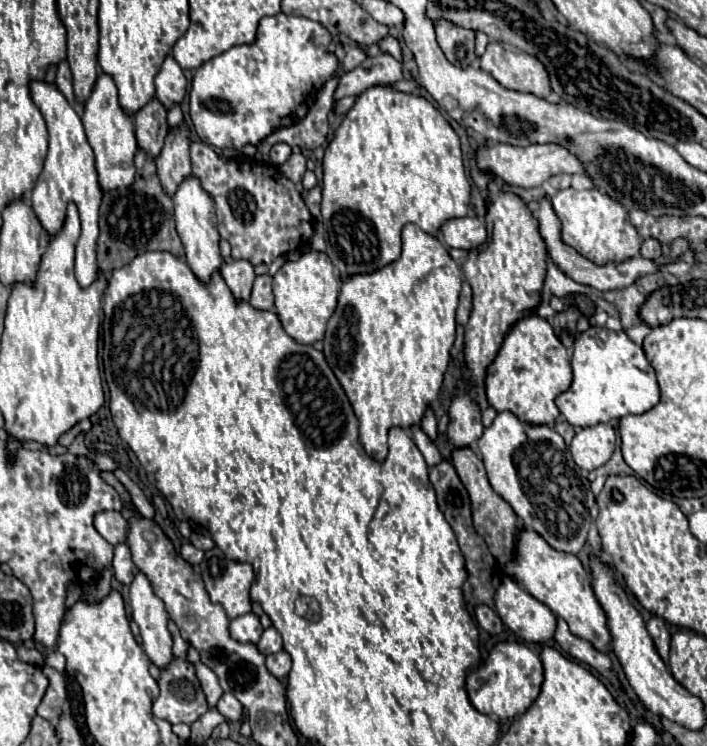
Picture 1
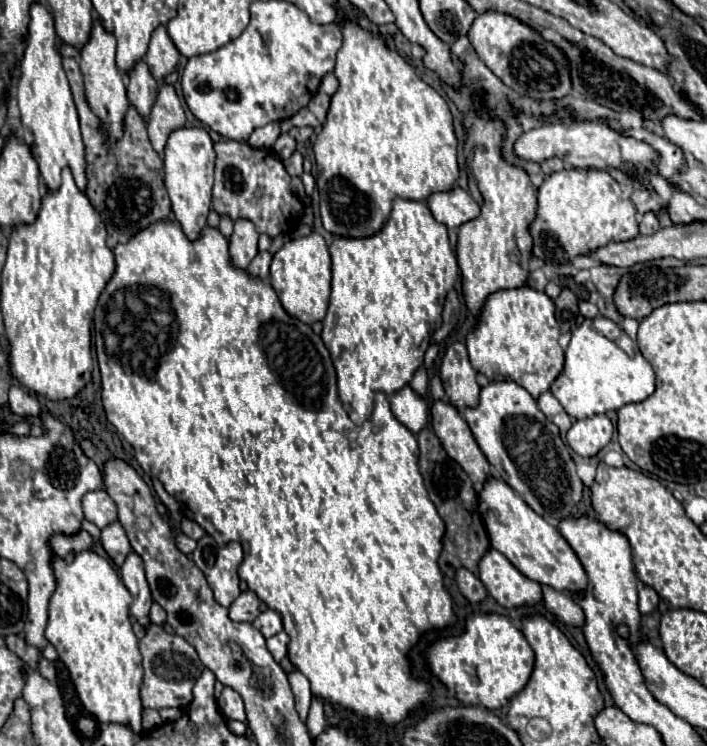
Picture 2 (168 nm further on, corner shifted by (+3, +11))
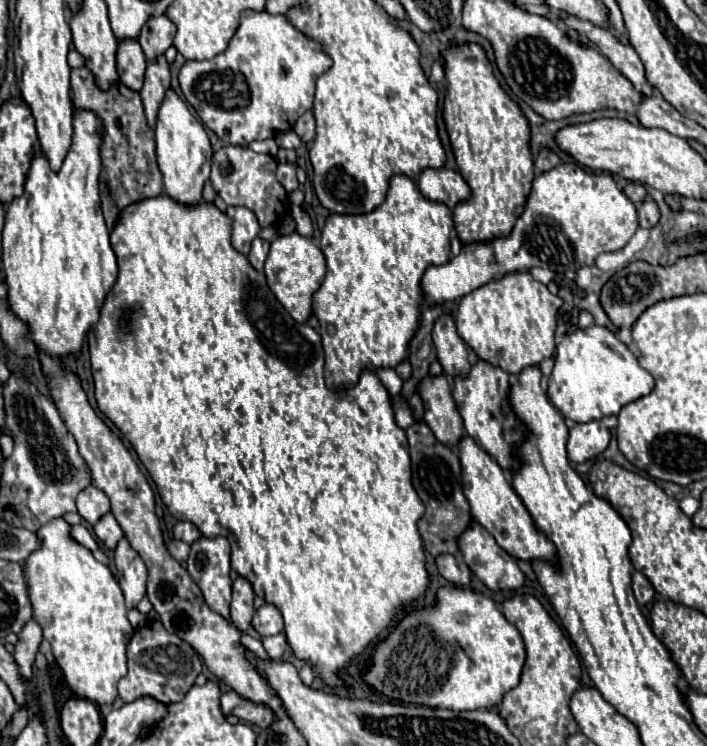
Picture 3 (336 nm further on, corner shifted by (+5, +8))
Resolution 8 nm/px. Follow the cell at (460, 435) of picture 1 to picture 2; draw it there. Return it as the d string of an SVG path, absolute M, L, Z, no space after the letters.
M461 342L451 344L441 360L441 380L447 394L447 400L459 410L467 406L477 406L479 384L475 382L475 370L469 362L467 348Z

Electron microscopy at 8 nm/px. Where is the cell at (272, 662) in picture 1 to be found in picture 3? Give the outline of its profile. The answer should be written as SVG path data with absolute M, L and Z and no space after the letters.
M279 633L279 635L273 635L273 637L265 637L265 639L263 639L263 647L265 647L265 651L269 653L271 659L275 659L275 661L281 659L281 655L283 655L283 651L285 651L285 647L287 647L285 635Z

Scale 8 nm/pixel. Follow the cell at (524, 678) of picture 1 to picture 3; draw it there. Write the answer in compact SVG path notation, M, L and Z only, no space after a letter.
M447 585L447 587L441 587L439 593L437 593L437 605L433 609L421 609L421 611L413 611L409 613L405 619L401 619L401 623L389 633L389 637L379 643L375 647L375 653L373 653L373 661L371 661L371 667L369 671L363 675L363 679L377 691L381 691L383 695L387 695L389 699L397 699L397 701L403 701L403 703L419 703L419 705L429 705L429 707L445 707L445 709L453 709L453 711L471 711L471 709L493 709L501 703L503 695L507 691L511 691L513 687L517 687L519 679L521 679L521 671L523 671L523 663L525 663L525 645L523 645L523 639L519 635L519 631L503 617L503 613L497 609L497 605L481 595L481 593L475 593L471 589L463 589L463 587L455 587L455 585Z

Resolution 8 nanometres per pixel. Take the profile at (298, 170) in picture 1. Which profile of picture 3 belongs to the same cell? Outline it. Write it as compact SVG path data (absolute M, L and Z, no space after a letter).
M281 163L281 165L277 167L277 179L279 179L279 183L285 187L287 193L291 193L291 191L295 191L295 189L299 187L295 169L297 169L297 167L295 167L293 163Z

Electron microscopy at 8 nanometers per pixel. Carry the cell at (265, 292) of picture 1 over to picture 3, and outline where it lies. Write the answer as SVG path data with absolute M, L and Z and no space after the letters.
M257 237L253 241L253 247L251 247L251 253L249 253L249 263L257 269L257 271L263 271L263 263L267 259L267 253L269 253L269 241L263 241L261 237Z

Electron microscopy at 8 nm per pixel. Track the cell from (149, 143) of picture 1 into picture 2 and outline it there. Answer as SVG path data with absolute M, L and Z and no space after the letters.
M143 60L135 62L135 66L131 68L131 72L127 72L127 76L129 76L127 98L139 110L139 114L147 118L151 112L151 104L155 102L157 96L157 80L151 76Z

